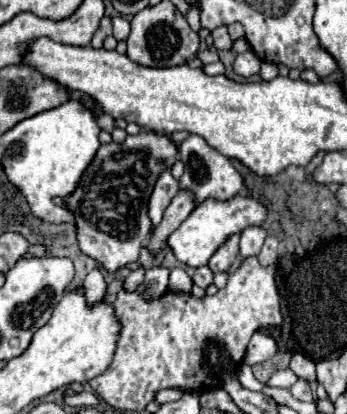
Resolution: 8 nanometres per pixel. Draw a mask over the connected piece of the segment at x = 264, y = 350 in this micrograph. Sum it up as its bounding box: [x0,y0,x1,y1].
[244,333,278,365]

